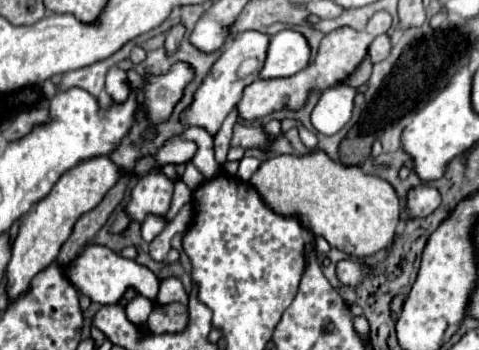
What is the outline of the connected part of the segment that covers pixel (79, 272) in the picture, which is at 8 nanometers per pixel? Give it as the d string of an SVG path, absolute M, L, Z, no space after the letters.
M87 245L85 251L71 263L71 267L67 267L67 277L69 281L87 297L91 297L91 301L101 303L101 305L119 305L125 291L133 289L137 295L147 297L155 307L157 307L157 293L159 293L159 279L157 275L139 265L133 259L125 259L119 253L111 251L109 247L103 245Z

